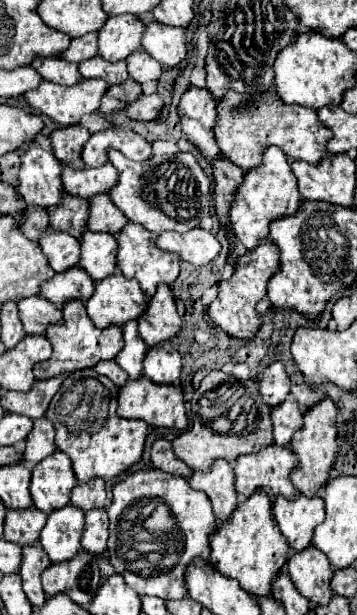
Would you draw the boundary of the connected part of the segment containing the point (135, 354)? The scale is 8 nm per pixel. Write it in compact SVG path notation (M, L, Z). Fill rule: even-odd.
M128 322L124 326L124 350L116 356L116 364L128 372L128 378L136 380L142 376L142 362L148 352L148 346L144 340L140 340L138 334L138 322Z

